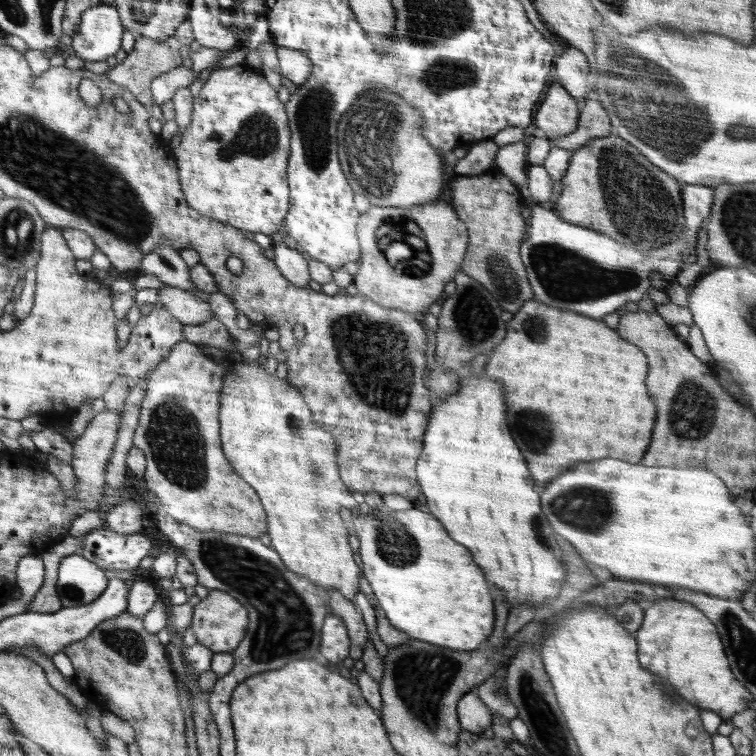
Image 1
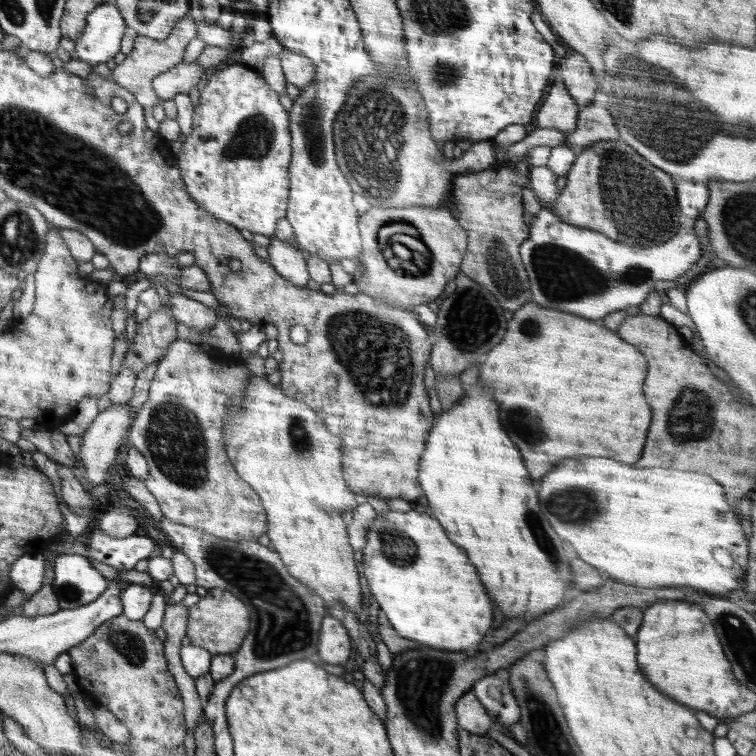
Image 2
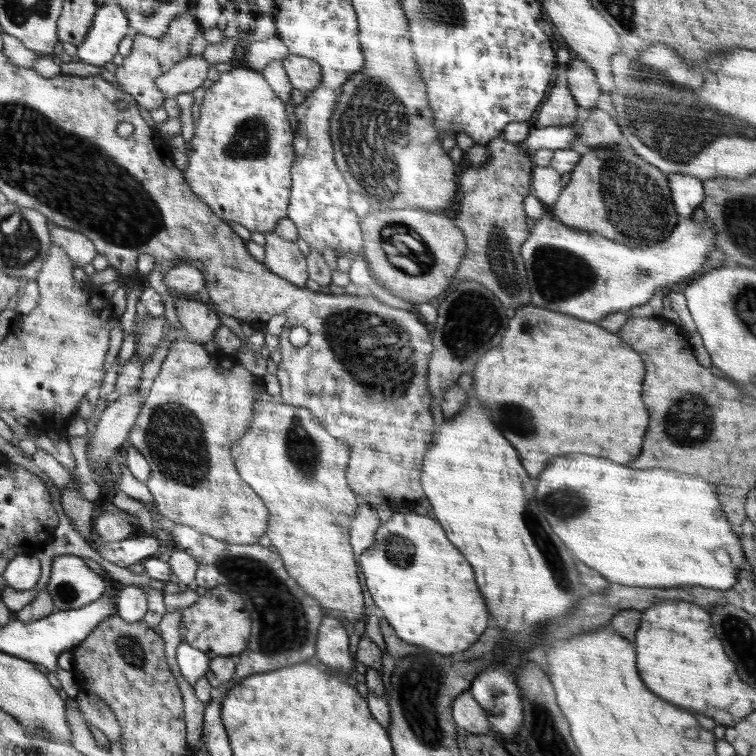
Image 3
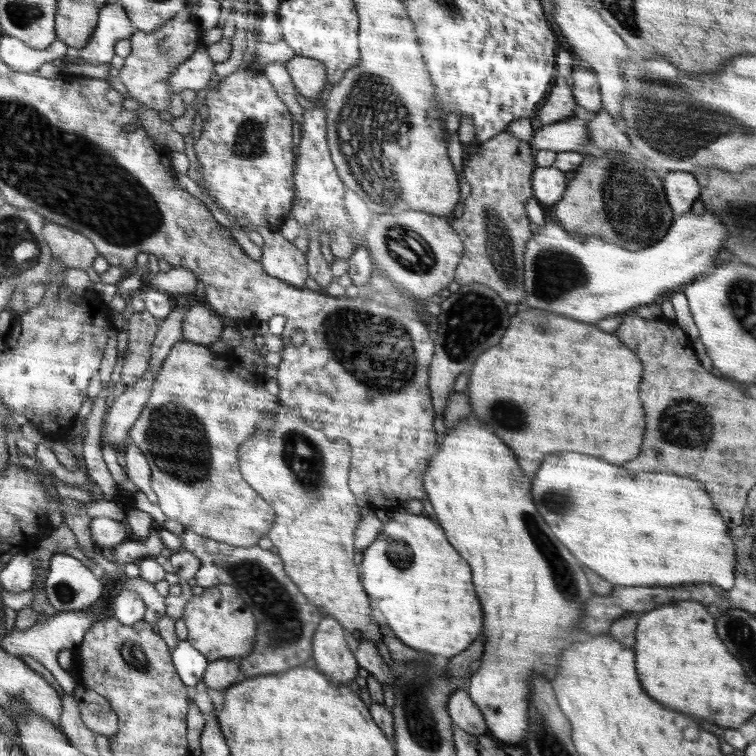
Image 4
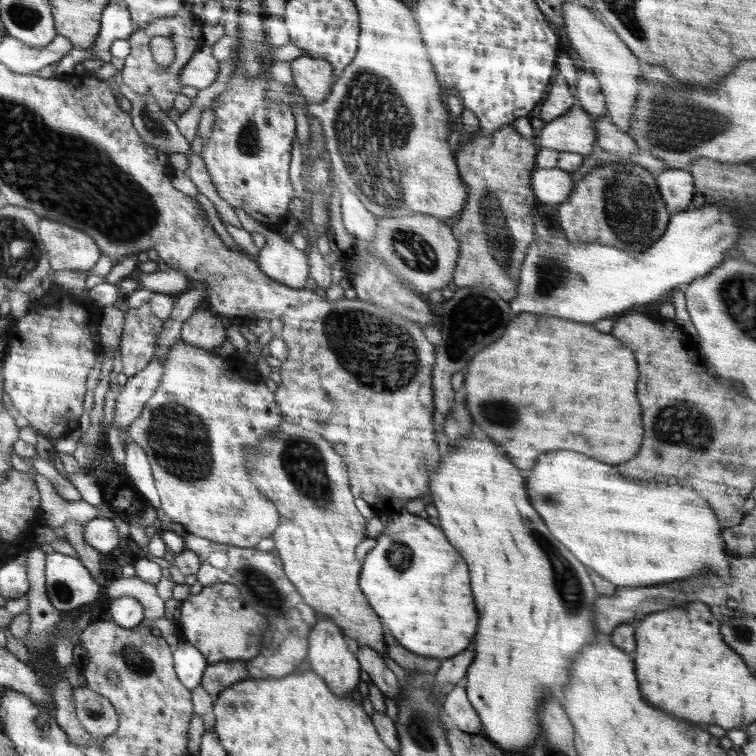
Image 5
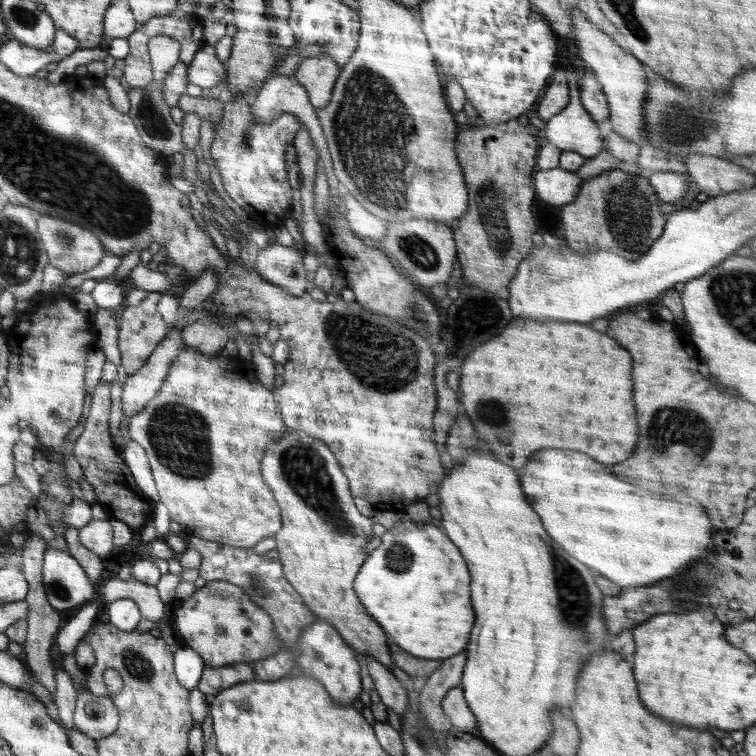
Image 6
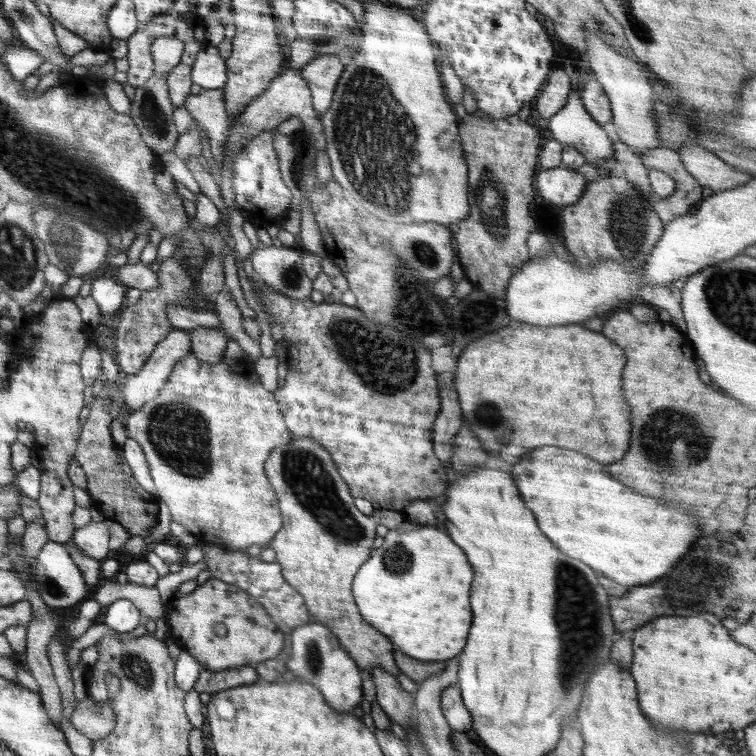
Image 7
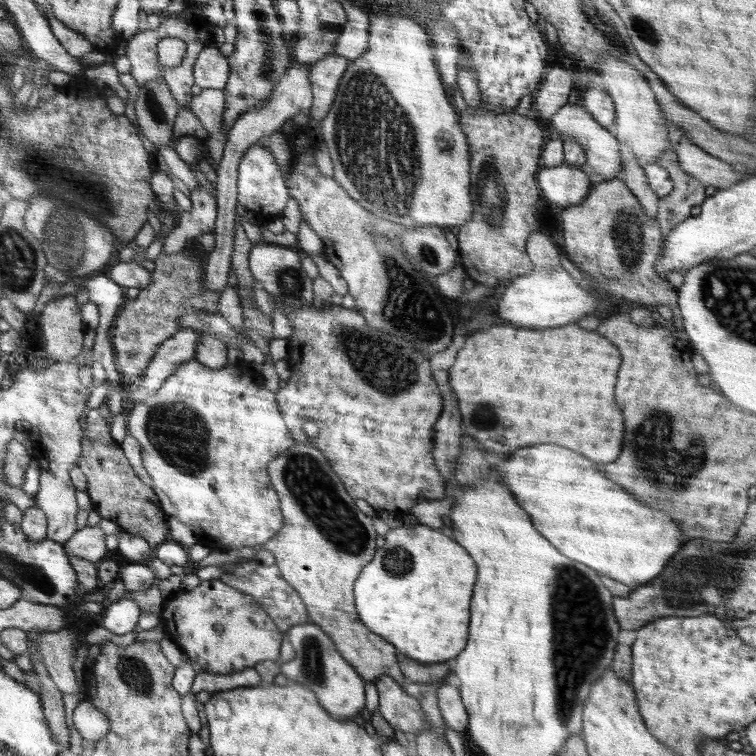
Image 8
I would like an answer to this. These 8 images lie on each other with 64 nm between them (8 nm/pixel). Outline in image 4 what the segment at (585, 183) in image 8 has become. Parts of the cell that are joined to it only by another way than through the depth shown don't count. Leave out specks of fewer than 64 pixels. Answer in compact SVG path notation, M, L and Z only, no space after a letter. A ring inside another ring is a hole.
M553 166L535 167L531 181L533 198L537 199L540 204L555 205L566 191L567 184L564 173Z

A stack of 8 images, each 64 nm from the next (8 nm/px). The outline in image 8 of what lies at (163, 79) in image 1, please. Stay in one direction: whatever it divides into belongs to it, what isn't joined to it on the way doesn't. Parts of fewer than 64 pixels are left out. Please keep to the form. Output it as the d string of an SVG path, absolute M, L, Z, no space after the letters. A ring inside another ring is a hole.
M209 43L194 63L194 83L201 89L223 89L229 74L228 60L222 56L219 48Z

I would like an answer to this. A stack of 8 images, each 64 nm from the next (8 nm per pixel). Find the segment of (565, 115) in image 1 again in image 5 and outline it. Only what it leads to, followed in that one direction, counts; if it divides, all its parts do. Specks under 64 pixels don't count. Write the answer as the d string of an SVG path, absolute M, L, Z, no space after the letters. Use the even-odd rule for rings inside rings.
M560 73L554 76L551 82L550 90L546 93L546 100L540 106L540 119L545 123L567 113L569 108L578 102L573 89Z

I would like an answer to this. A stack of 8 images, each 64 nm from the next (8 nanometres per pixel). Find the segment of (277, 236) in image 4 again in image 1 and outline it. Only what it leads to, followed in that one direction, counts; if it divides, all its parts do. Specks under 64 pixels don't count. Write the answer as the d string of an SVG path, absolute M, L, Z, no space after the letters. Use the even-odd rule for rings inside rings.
M285 243L273 245L274 264L279 273L285 276L294 286L306 287L311 280L309 264L299 249L289 248Z

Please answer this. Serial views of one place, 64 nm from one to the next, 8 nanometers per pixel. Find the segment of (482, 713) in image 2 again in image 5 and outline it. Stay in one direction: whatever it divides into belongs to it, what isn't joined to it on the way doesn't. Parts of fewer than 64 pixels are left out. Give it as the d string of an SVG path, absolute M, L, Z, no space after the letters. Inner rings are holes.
M456 684L449 688L449 693L445 695L441 706L454 720L456 728L474 734L482 732L480 717L470 704L463 684Z

